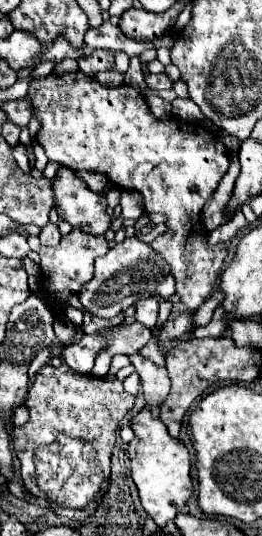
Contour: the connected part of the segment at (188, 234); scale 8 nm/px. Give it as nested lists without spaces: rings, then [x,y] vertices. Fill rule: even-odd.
[[[52,71],[46,77],[34,79],[30,83],[26,99],[30,101],[32,115],[40,121],[40,129],[36,133],[36,141],[46,149],[48,159],[58,161],[74,171],[98,171],[106,175],[116,187],[124,187],[130,191],[138,191],[144,197],[144,211],[146,213],[162,213],[166,217],[168,231],[154,239],[150,245],[156,253],[160,253],[166,263],[172,267],[172,275],[176,277],[176,293],[180,301],[190,307],[198,309],[214,291],[214,283],[220,275],[226,245],[208,245],[208,231],[200,223],[200,211],[204,203],[216,191],[220,179],[230,167],[228,151],[220,139],[214,139],[206,129],[196,127],[190,129],[190,123],[182,119],[156,119],[144,97],[138,89],[120,85],[120,87],[104,87],[94,77],[82,75],[82,71],[62,73],[58,75]]]

